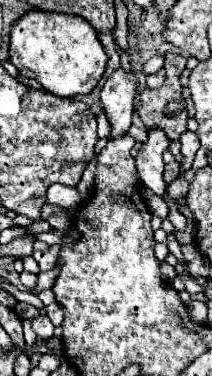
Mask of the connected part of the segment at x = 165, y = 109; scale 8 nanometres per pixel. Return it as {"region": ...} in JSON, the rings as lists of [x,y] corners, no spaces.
{"region":[[[166,54],[166,82],[160,88],[146,88],[140,92],[136,106],[138,116],[146,128],[162,128],[170,140],[178,140],[186,132],[188,108],[182,98],[180,74],[186,68],[186,58],[182,54]]]}

